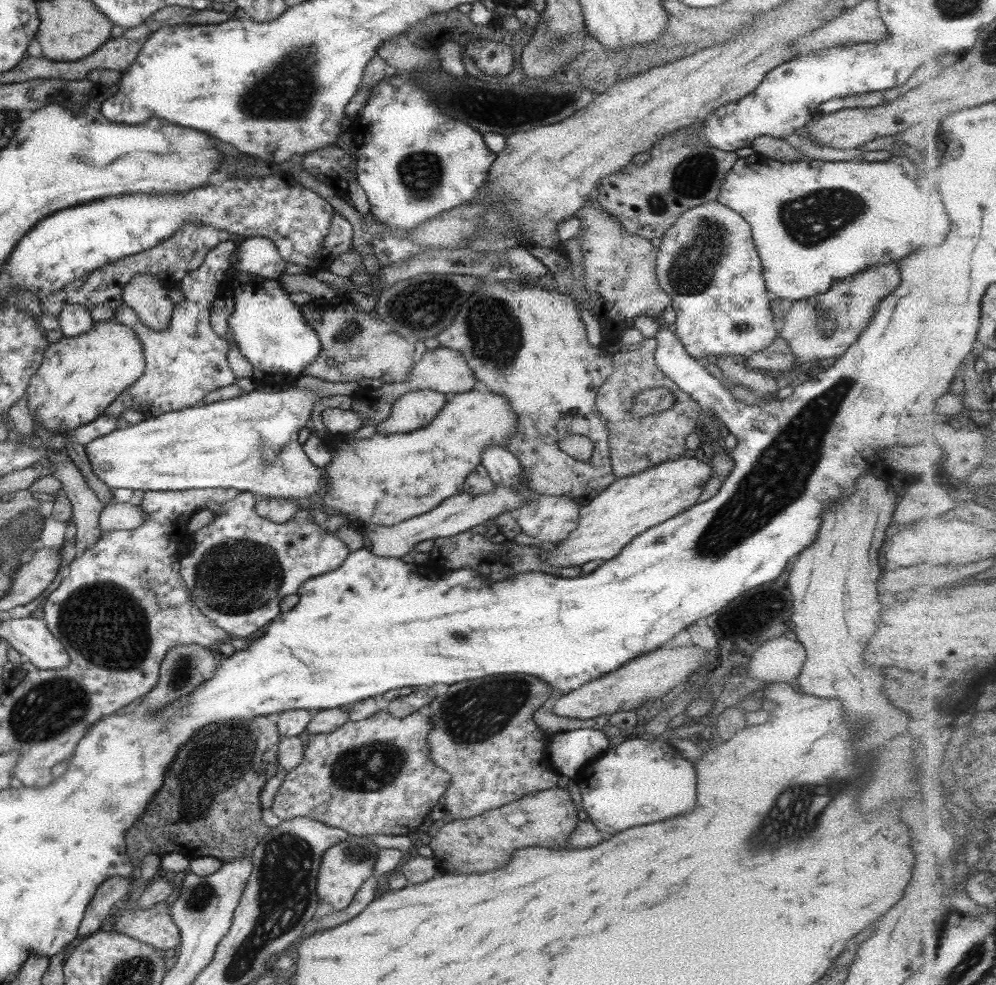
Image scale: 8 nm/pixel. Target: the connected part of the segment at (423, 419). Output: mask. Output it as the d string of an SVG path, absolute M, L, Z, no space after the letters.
M429 390L407 392L395 399L387 420L376 424L375 432L381 435L411 432L427 426L448 397Z

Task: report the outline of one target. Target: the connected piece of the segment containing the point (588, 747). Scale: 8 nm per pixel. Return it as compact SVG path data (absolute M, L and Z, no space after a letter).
M567 730L553 733L547 752L553 768L559 774L574 779L577 771L590 761L599 758L595 754L607 750L607 738L597 730Z

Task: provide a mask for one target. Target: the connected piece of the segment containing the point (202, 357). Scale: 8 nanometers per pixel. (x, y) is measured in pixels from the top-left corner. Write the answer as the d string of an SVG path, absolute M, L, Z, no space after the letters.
M231 241L217 244L205 254L203 262L195 270L188 271L178 282L184 300L173 305L169 325L165 331L154 332L143 327L131 308L120 306L113 311L115 322L130 329L141 346L144 368L141 376L125 388L103 414L119 418L123 410L135 410L145 419L159 416L199 406L203 396L235 382L237 378L231 373L226 358L229 344L215 335L209 322L211 304L215 302L215 298L226 294L229 279L226 272L233 250L235 244Z

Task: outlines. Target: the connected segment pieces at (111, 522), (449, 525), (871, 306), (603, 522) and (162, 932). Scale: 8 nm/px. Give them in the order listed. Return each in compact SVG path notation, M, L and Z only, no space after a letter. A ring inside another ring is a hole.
M130 502L105 504L98 516L100 535L105 531L131 530L143 522L143 511Z
M495 485L489 493L479 493L473 495L471 493L459 492L457 496L451 496L447 500L443 500L439 506L432 508L429 512L424 512L419 516L413 516L407 520L394 524L389 527L368 524L363 536L371 541L369 551L377 557L391 557L401 559L405 554L412 552L413 547L422 540L431 540L431 538L447 538L453 534L459 534L463 530L469 530L472 526L477 526L501 512L514 512L515 508L521 506L525 495L519 497L517 489L511 491L511 487L503 487L503 485Z
M881 264L867 267L866 270L833 283L827 292L792 301L791 307L783 316L778 337L791 348L795 364L810 364L811 361L837 358L847 347L850 347L860 336L860 333L870 324L879 301L891 294L899 284L899 272L895 264ZM827 315L836 322L834 332L830 337L824 337L816 326L819 316Z
M687 454L675 461L666 461L650 467L644 472L616 478L597 497L593 497L587 505L579 506L577 527L567 533L563 543L553 543L555 549L545 551L545 562L549 562L551 566L573 566L573 564L579 566L579 564L585 564L587 560L597 560L597 558L609 560L609 558L617 556L619 551L640 532L656 524L661 524L697 503L697 497L701 496L701 491L711 476L712 470L709 465L699 461L695 454Z
M125 899L123 901L124 908L118 908L115 914L113 914L113 931L130 936L138 942L150 945L157 951L174 949L179 944L180 934L177 926L171 920L171 912L169 912L169 906L167 906L166 902L157 902L157 904L153 904L147 910L139 910L133 905L134 902L130 902L128 899L127 902L125 902Z

